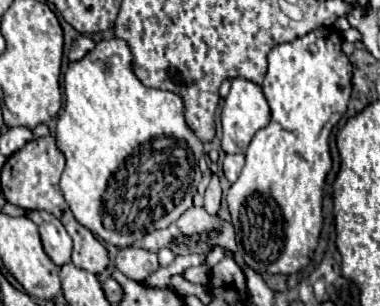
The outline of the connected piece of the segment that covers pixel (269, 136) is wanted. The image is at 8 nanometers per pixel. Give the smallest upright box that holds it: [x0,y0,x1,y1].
[227,26,353,272]

